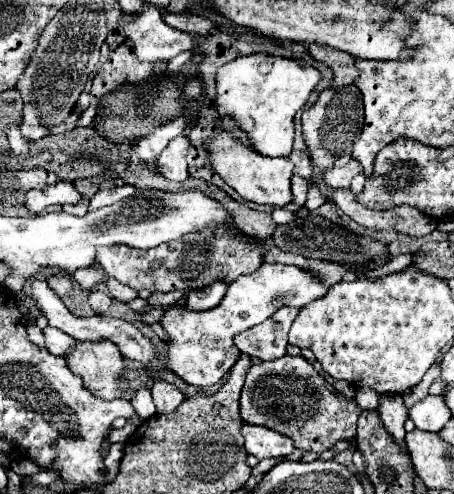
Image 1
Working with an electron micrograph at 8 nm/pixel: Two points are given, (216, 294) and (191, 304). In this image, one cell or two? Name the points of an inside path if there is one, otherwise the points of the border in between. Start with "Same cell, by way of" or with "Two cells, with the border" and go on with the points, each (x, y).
Same cell, by way of (204, 304)

